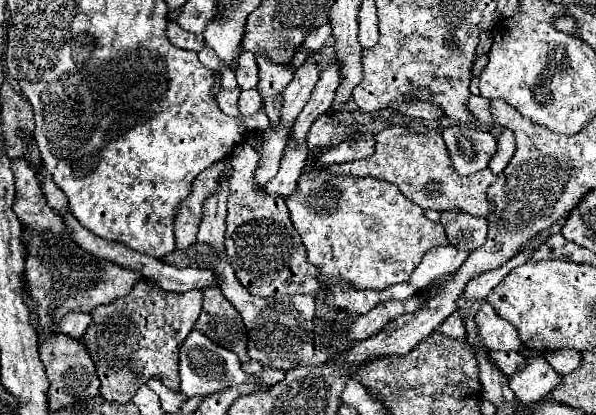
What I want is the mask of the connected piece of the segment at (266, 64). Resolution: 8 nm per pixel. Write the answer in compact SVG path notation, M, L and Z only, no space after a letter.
M256 57L260 69L258 91L264 99L266 113L270 123L278 123L278 115L282 113L282 87L286 87L292 79L292 73L284 65L276 65L266 57Z

